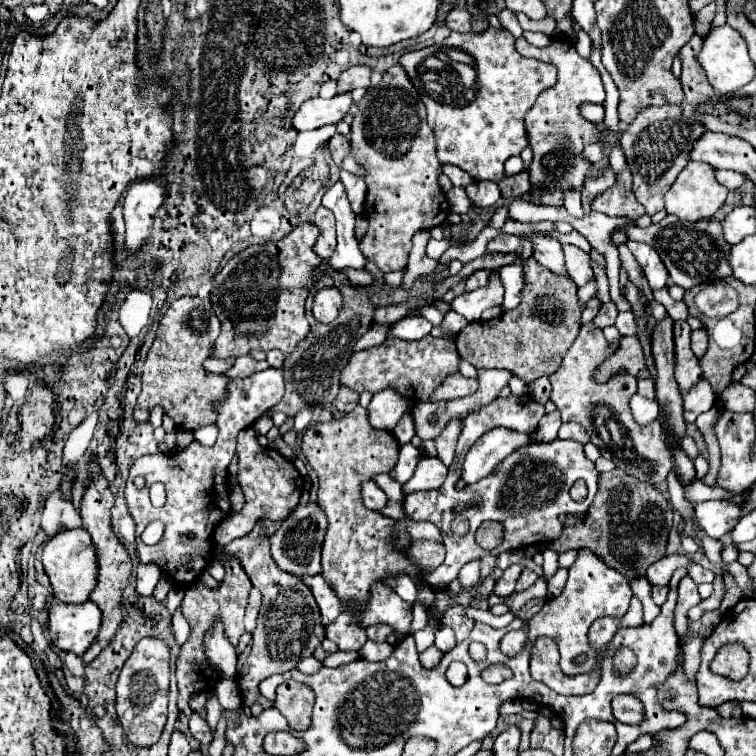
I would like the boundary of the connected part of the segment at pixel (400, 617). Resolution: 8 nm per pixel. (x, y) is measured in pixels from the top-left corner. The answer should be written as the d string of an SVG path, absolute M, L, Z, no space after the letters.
M376 583L372 587L372 599L362 617L362 625L386 623L398 635L408 635L412 625L412 605L396 595L394 589Z

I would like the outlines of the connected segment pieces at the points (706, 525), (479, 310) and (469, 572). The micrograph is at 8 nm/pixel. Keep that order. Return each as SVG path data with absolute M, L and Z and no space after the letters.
M704 501L696 503L696 517L700 521L700 527L712 539L720 539L736 527L740 507L732 501Z
M490 271L490 285L488 287L480 287L468 293L458 295L450 307L460 313L462 317L466 317L468 321L480 321L480 315L494 305L500 305L504 297L504 287L500 283L500 277L496 271Z
M470 561L466 563L462 569L460 569L460 575L458 575L458 581L464 589L470 589L474 585L478 585L480 581L480 561Z

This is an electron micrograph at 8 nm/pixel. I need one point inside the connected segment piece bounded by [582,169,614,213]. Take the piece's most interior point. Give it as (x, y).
(595, 184)

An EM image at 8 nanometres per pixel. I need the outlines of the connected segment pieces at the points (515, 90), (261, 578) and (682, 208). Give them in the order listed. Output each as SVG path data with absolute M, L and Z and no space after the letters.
M488 27L482 33L450 33L440 45L430 45L420 51L408 51L400 57L400 65L406 69L410 81L414 83L420 99L428 109L428 125L436 135L436 149L440 165L456 165L470 173L474 181L494 181L500 187L504 199L522 197L531 189L529 175L521 171L508 176L504 163L512 155L528 145L524 117L536 103L540 91L556 83L556 69L550 63L522 57L514 47L514 37L508 29Z
M256 521L254 529L248 535L234 539L224 549L230 555L238 555L252 585L262 593L258 625L252 631L252 651L248 653L244 665L238 672L240 676L237 682L246 707L260 703L266 709L270 707L270 703L262 697L258 685L274 673L286 673L296 669L300 659L310 657L314 653L314 649L324 641L320 611L310 589L302 581L298 581L298 577L282 571L274 563L270 555L270 537L266 535L266 527L262 525L262 521Z
M686 165L664 195L666 211L686 221L710 219L726 201L728 189L716 181L714 167Z

